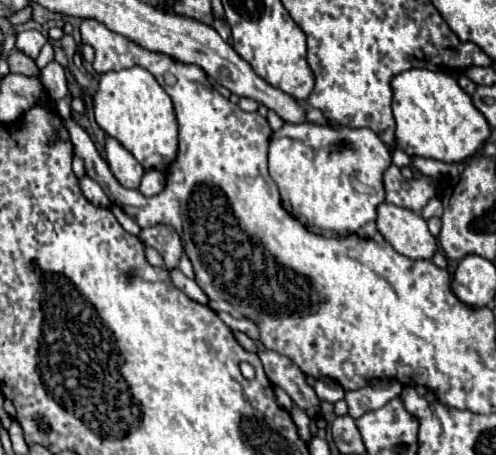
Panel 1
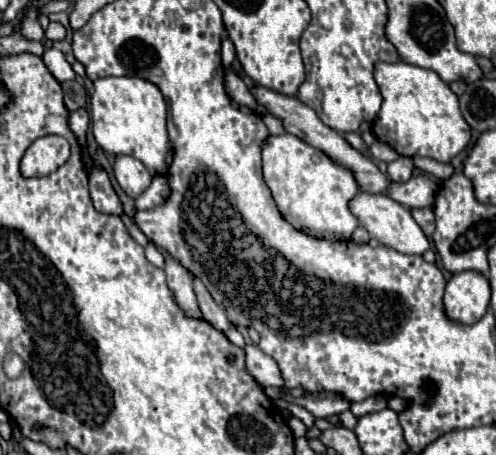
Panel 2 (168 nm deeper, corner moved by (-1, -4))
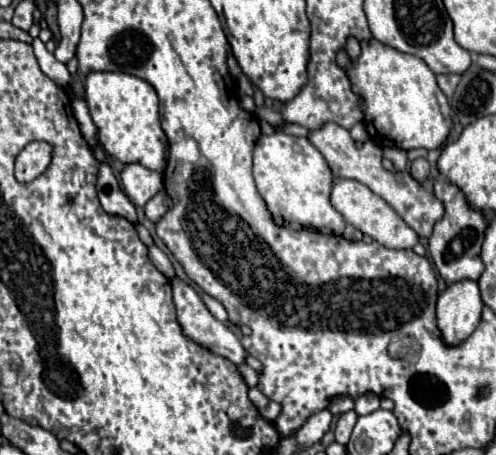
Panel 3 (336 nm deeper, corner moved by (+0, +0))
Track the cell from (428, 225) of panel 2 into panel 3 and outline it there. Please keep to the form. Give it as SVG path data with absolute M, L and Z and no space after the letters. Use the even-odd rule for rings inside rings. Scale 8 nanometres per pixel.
M327 122L317 130L309 130L307 138L323 154L323 158L327 160L327 164L333 170L335 176L357 180L357 182L365 184L377 196L381 196L421 238L431 236L433 224L443 216L443 204L433 196L433 192L429 188L425 188L417 180L413 180L409 176L409 172L397 172L397 170L389 172L389 170L385 170L381 166L383 156L381 156L381 148L377 144L373 144L369 140L361 148L357 148L351 134L349 134L349 130L335 124L335 122Z

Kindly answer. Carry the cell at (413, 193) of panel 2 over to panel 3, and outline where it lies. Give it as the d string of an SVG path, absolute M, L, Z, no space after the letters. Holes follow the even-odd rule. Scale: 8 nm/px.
M417 158L413 164L411 164L411 176L417 180L417 182L427 182L429 180L429 162L425 158Z

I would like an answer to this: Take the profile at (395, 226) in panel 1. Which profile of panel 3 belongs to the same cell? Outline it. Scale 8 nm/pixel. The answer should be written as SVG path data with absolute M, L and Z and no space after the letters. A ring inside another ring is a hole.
M335 178L331 204L345 216L349 224L359 228L363 234L369 234L373 240L377 240L387 248L413 248L419 242L419 234L411 226L407 226L405 220L381 196L373 194L367 186L363 186L357 180Z

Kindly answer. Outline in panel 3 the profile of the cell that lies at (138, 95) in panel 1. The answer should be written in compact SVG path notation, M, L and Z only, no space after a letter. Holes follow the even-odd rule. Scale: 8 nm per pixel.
M91 72L85 80L85 94L91 118L97 126L101 146L123 164L139 162L149 170L165 170L165 132L161 128L159 98L155 88L123 72Z

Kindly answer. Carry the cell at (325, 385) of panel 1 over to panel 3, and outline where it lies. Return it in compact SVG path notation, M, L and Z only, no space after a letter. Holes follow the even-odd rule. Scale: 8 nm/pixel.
M335 396L327 406L327 410L331 414L343 414L343 412L347 412L351 408L353 408L353 400L349 396Z

